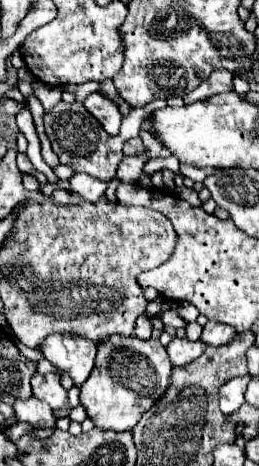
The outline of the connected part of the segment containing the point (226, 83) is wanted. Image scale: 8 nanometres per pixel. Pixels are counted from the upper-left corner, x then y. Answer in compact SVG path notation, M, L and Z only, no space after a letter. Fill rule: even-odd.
M214 70L208 80L204 80L196 90L184 96L184 104L192 104L196 100L204 100L208 96L216 96L216 94L224 94L232 90L234 90L232 74L228 74L228 70Z

